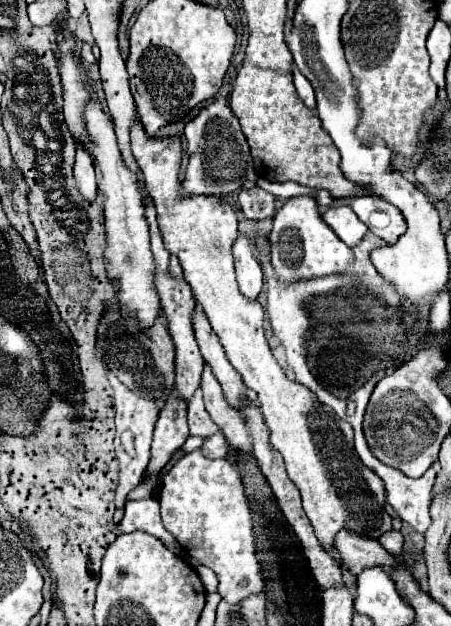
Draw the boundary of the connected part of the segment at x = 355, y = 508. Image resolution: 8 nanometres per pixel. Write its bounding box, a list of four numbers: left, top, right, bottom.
[130,119,392,565]

